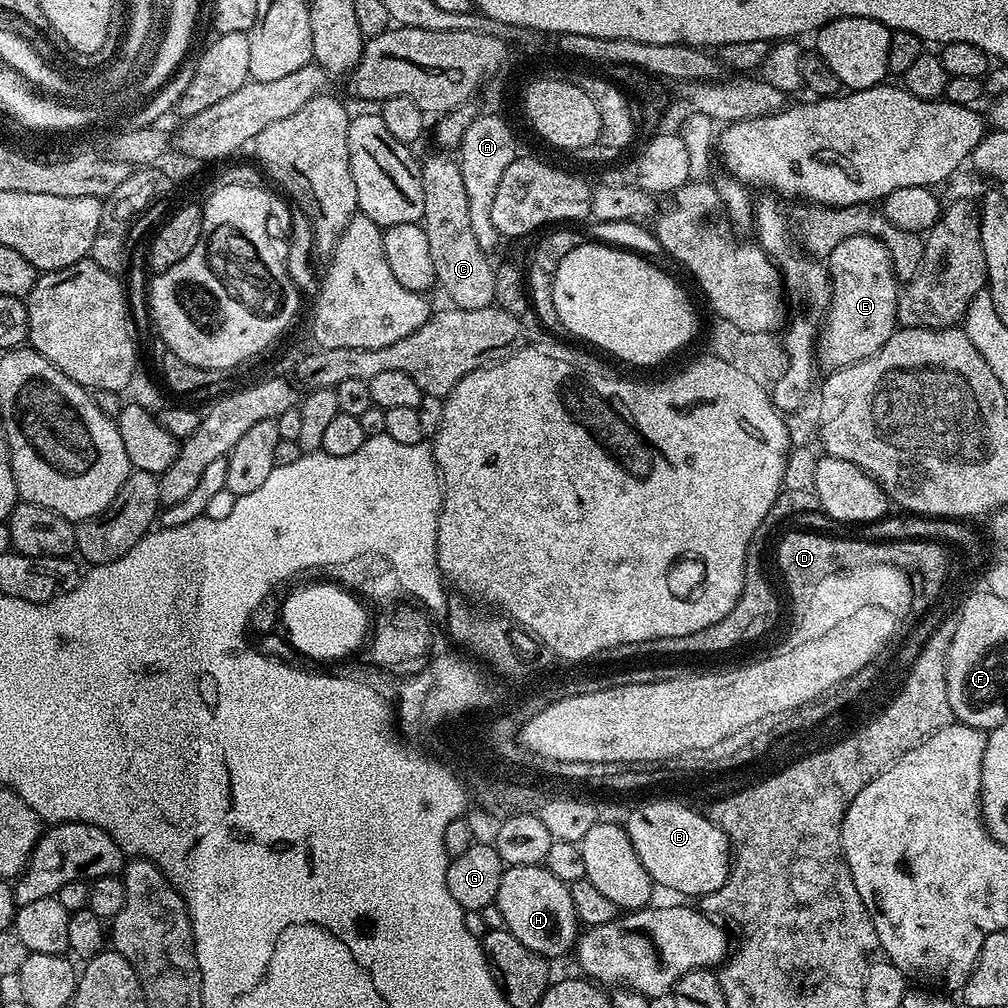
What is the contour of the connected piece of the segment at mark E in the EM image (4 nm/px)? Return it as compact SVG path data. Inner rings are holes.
M855 236L846 238L846 242L838 242L838 246L834 246L834 250L826 258L826 267L828 277L832 280L832 301L816 341L816 359L821 369L835 370L873 356L875 352L882 350L882 346L886 346L888 339L896 333L898 281L892 271L890 250L882 242L878 242L878 238L869 236Z

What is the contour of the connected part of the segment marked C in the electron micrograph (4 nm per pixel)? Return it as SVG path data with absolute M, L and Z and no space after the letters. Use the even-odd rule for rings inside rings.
M443 151L423 157L420 177L422 178L422 202L426 239L430 241L430 259L434 261L434 274L439 291L449 296L451 303L466 310L482 310L495 305L494 274L489 253L478 246L474 230L470 227L470 206L466 206L466 186L462 182L462 170L455 159Z

